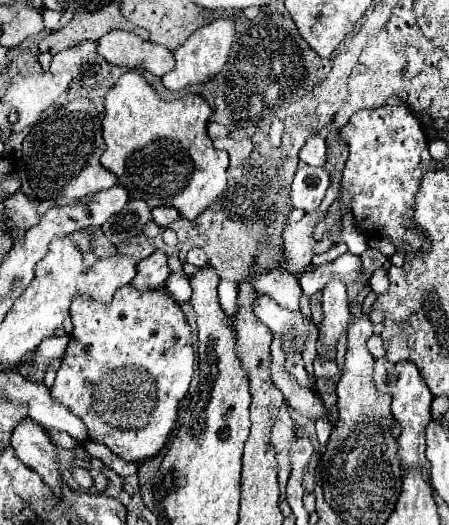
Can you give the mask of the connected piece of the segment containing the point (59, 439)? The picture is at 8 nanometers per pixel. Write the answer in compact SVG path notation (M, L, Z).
M48 431L48 433L52 435L52 441L54 441L56 445L62 445L62 447L66 447L66 449L74 449L74 447L82 445L82 443L78 443L76 439L72 439L68 433L58 433L58 431Z

